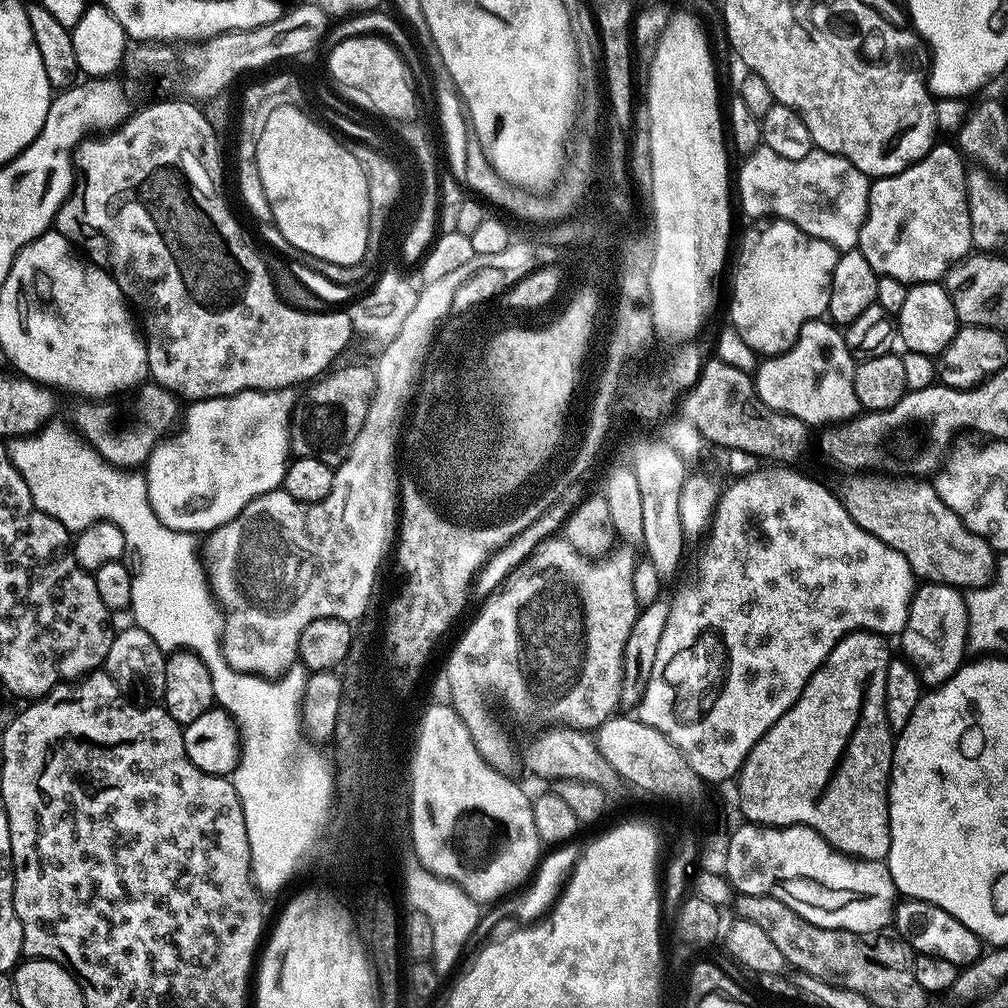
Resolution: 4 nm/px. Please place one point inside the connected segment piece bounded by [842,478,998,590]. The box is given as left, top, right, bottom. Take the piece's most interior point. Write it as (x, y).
(912, 519)

